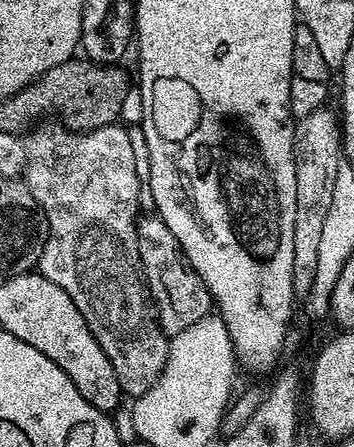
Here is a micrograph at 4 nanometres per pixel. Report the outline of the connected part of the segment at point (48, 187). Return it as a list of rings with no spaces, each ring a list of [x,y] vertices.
[[[122,123],[85,131],[57,128],[35,128],[29,134],[31,137],[27,136],[24,141],[27,164],[24,180],[28,191],[32,191],[36,203],[44,211],[50,228],[50,238],[46,241],[37,268],[43,277],[52,279],[56,287],[68,291],[80,315],[84,315],[96,343],[100,343],[104,355],[108,355],[118,382],[122,384],[123,394],[133,399],[147,393],[160,379],[170,357],[170,343],[162,324],[158,322],[158,309],[150,296],[150,285],[140,259],[138,196],[142,185],[132,151],[131,130]]]

